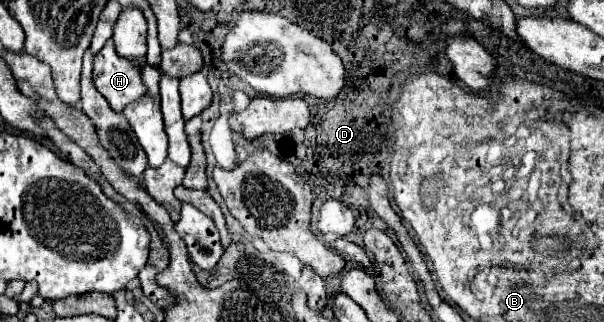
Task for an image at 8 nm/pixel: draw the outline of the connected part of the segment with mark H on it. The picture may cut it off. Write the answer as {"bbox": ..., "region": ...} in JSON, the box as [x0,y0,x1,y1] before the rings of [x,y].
{"bbox":[94,40,146,112],"region":[[[112,40],[94,56],[94,84],[116,112],[122,112],[128,104],[146,94],[142,66],[118,56]]]}

